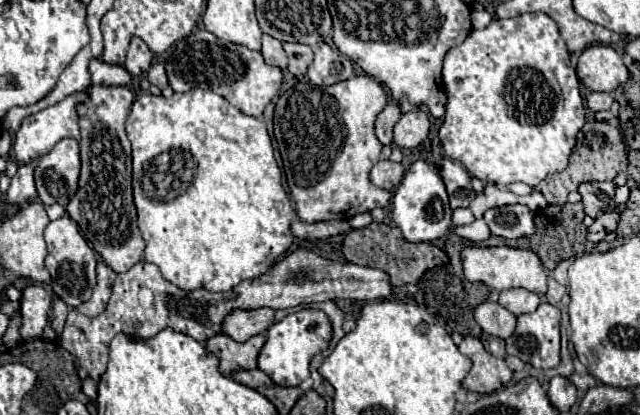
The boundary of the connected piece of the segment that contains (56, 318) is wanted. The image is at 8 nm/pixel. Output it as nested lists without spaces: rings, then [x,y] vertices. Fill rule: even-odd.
[[[55,299],[53,301],[53,317],[51,317],[51,327],[53,331],[57,333],[57,337],[61,335],[63,331],[63,325],[65,325],[65,319],[67,319],[67,313],[69,313],[69,307],[63,299]]]

